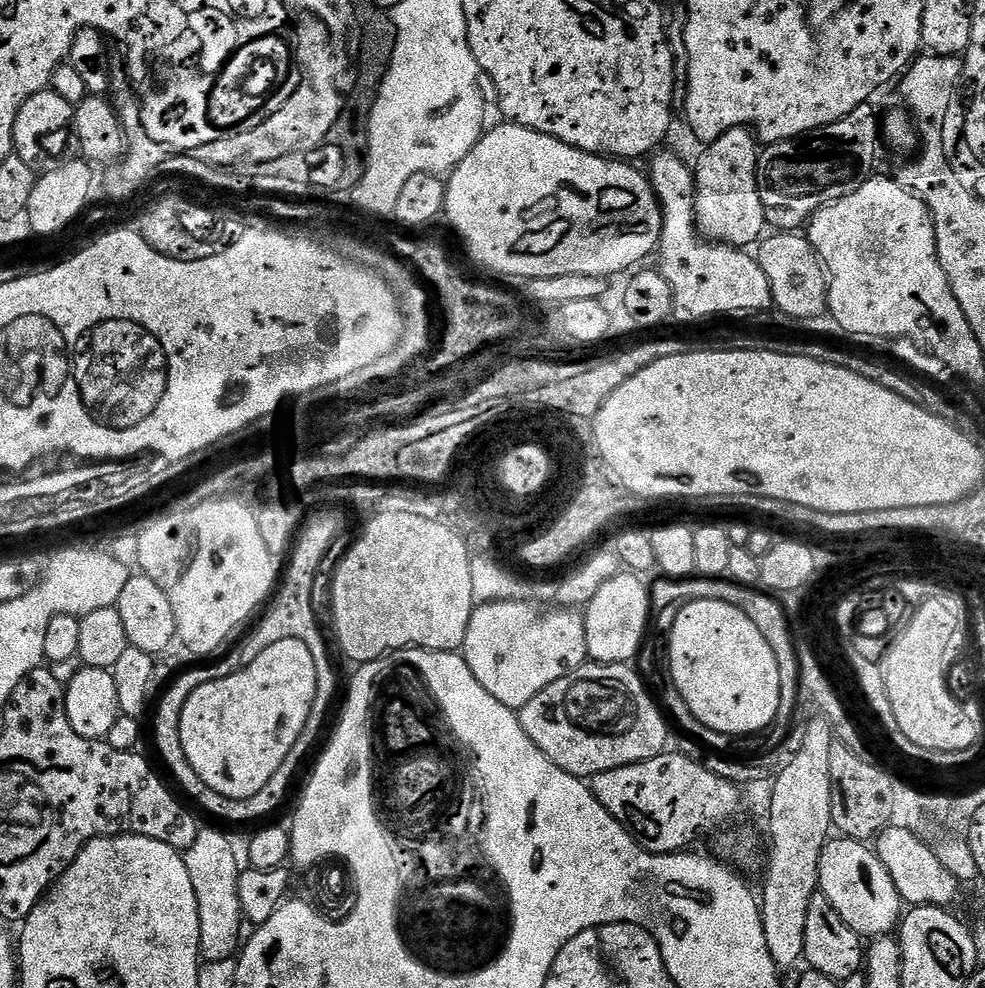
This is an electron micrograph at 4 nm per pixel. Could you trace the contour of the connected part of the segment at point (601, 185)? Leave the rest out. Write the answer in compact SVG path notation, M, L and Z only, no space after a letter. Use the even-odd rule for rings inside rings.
M500 122L497 128L489 127L485 131L480 141L474 146L474 150L470 150L470 154L466 154L466 158L462 158L460 165L452 169L447 177L443 215L446 220L448 216L453 230L464 239L464 244L468 247L473 262L489 268L492 272L501 272L504 276L521 276L521 281L524 282L538 278L558 278L562 274L586 274L587 276L613 278L612 276L618 275L623 268L632 270L643 265L640 263L651 252L653 255L657 251L662 234L664 215L660 212L660 202L652 190L649 177L645 173L643 176L638 169L632 167L636 166L619 158L595 156L593 152L583 152L558 138L524 128L521 124Z

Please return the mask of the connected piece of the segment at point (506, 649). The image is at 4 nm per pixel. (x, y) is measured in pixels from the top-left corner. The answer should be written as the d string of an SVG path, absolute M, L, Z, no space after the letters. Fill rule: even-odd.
M512 601L475 605L462 649L466 666L470 666L470 674L478 678L482 690L513 710L524 708L530 698L542 694L546 686L578 670L589 659L586 626L579 611L564 610L559 616L548 610L548 620L540 620L540 624L508 624L508 616L516 616L516 612L520 608L512 608Z

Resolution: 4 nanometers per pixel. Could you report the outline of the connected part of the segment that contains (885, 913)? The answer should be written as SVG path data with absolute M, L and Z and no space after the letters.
M832 838L825 844L820 859L819 891L830 898L842 922L862 938L879 938L897 931L902 919L902 901L890 870L865 841Z

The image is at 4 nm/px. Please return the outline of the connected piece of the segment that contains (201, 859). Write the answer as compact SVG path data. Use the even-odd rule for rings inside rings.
M203 827L194 845L183 855L194 894L198 900L200 955L204 962L233 959L241 947L240 922L243 918L238 902L238 878L241 869L229 840L220 832Z

